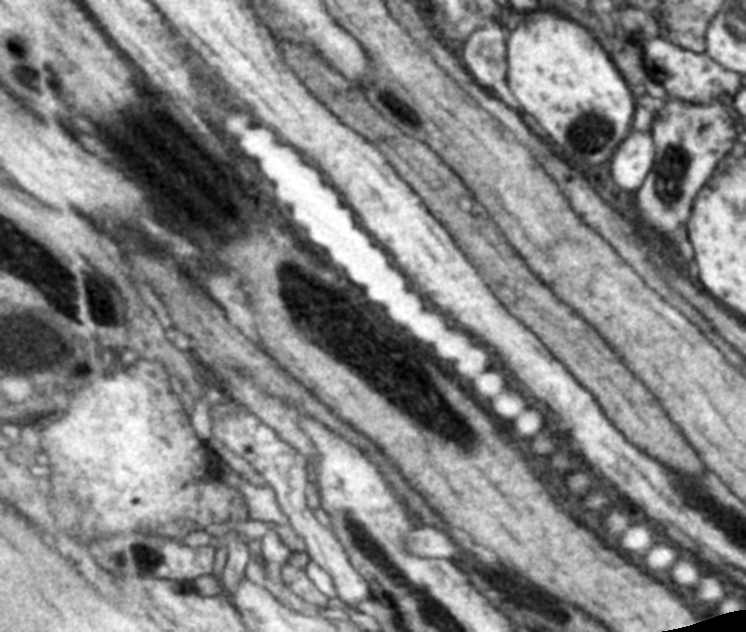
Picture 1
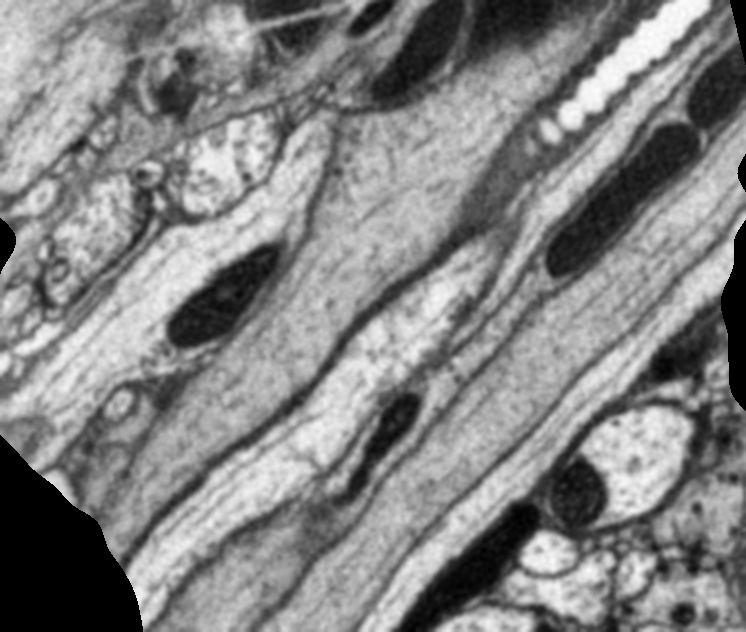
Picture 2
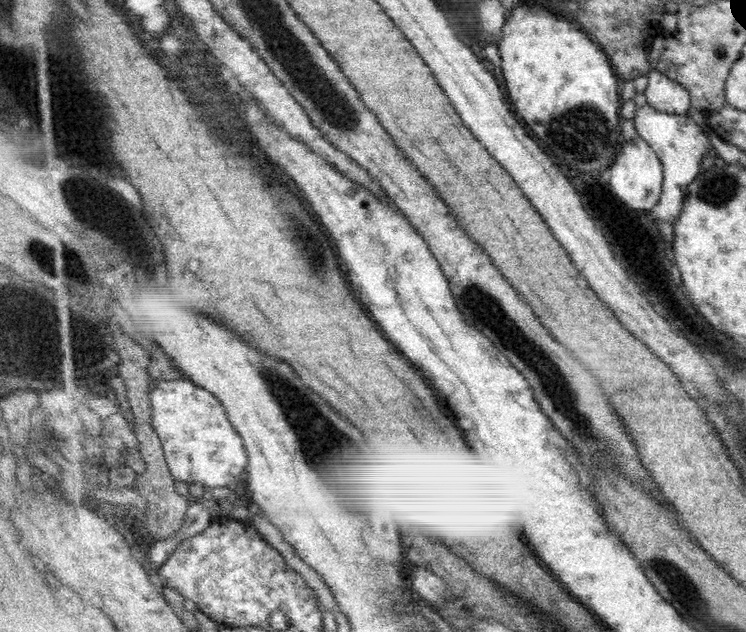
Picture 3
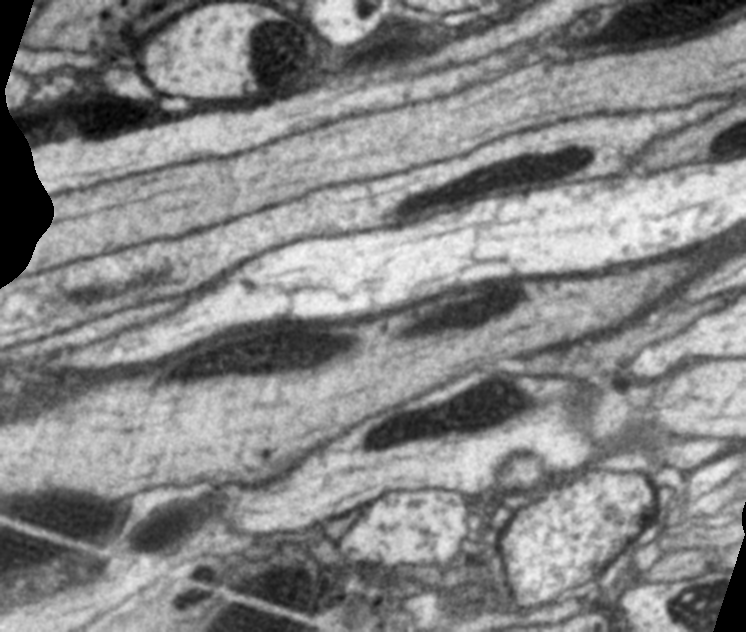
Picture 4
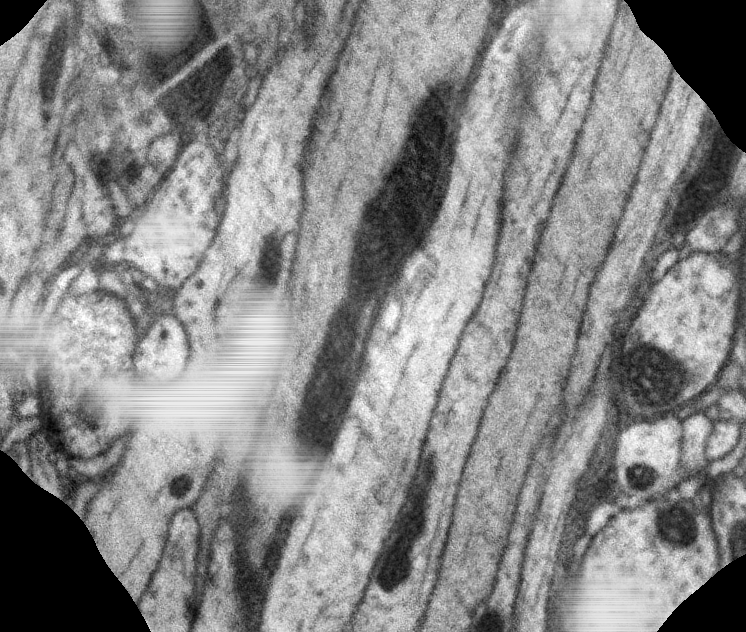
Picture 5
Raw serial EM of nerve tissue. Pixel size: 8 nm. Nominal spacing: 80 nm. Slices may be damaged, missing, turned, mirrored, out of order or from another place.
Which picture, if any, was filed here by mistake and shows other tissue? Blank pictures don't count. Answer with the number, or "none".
none

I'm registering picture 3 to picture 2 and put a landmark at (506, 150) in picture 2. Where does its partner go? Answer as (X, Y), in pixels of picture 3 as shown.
(229, 158)

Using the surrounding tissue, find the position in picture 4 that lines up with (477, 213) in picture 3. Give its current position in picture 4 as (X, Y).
(319, 180)

